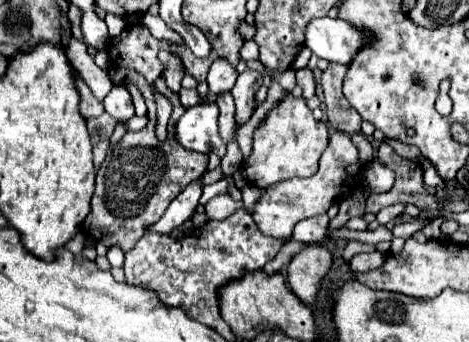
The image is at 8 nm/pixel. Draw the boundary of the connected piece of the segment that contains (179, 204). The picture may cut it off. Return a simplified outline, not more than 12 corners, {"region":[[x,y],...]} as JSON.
{"region":[[194,180],[147,232],[169,234],[191,218],[203,193]]}

